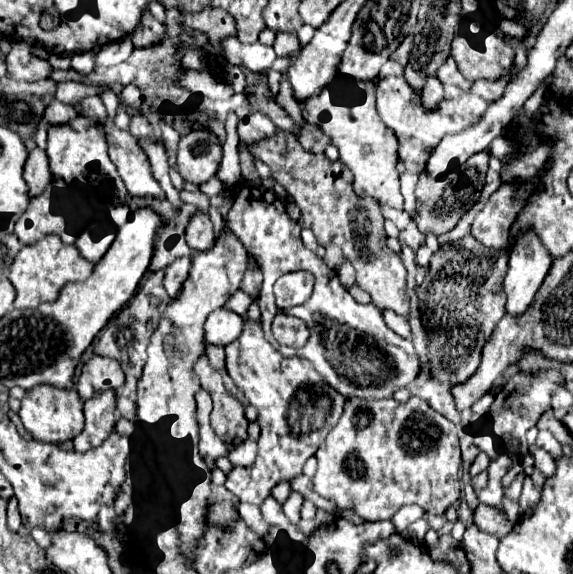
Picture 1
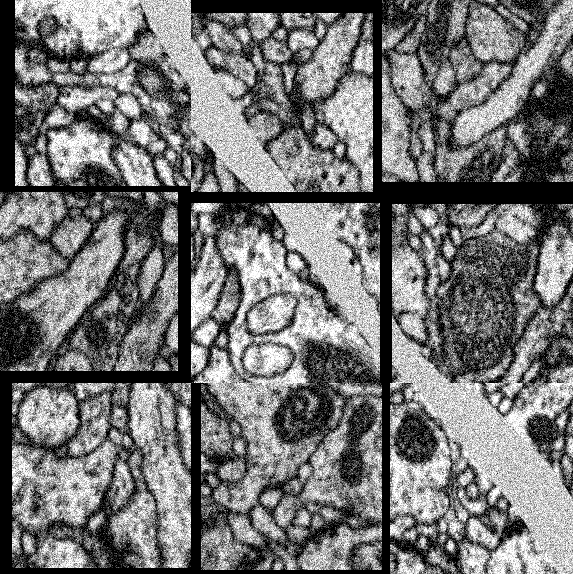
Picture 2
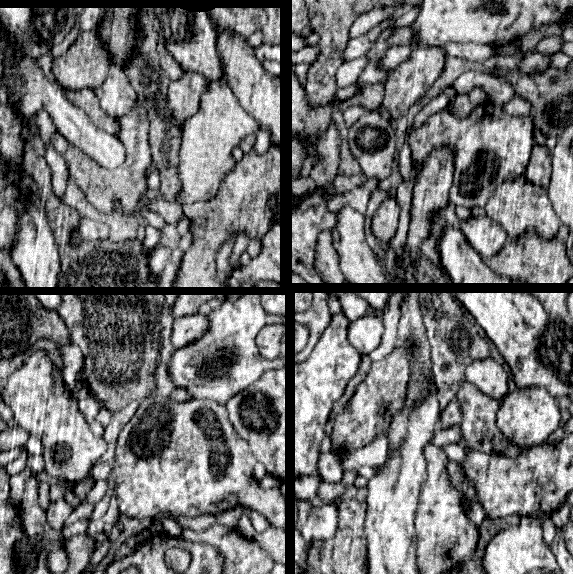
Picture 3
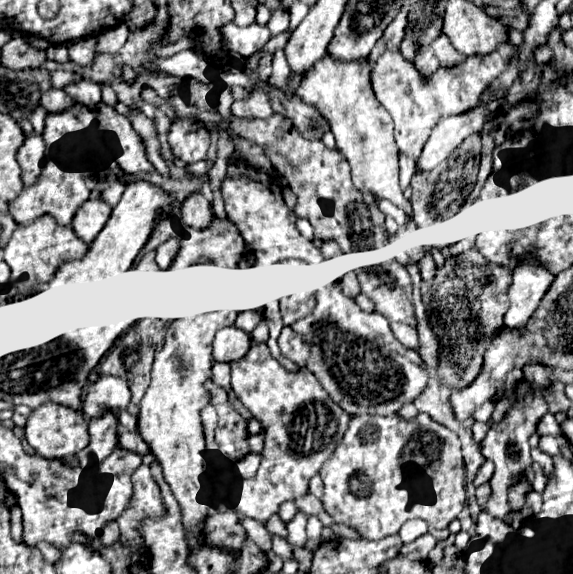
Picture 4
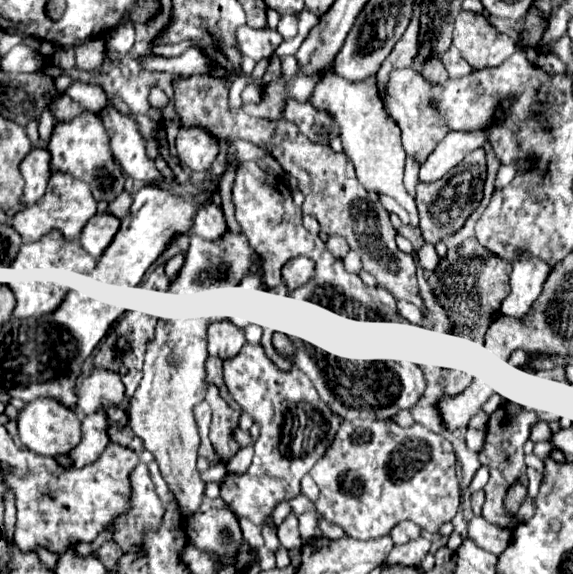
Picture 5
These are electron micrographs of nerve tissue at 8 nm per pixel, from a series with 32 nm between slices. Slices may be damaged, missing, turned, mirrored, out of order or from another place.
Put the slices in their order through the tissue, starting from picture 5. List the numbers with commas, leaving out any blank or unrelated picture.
5, 4, 1, 2, 3

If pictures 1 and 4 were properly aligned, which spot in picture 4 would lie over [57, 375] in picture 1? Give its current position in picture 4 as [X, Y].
[62, 394]

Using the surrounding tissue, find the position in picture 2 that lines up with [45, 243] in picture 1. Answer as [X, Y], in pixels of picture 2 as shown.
[21, 238]

